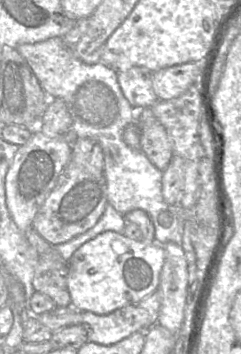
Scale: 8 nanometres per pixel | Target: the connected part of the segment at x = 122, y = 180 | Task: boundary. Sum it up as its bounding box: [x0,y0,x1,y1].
[18,37,184,261]

